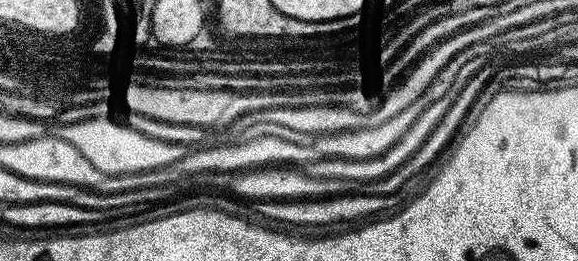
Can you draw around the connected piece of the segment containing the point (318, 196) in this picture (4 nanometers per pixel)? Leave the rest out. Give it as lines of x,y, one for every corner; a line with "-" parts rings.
478,68
477,71
465,81
464,88
461,89
460,87
459,90
456,91
454,105
450,105
446,117
442,117
442,121
438,121
434,133
430,133
430,137
426,137
426,142
422,144
422,149
418,149
418,153
414,153
414,157
410,157
410,161
405,161
403,165
398,165
398,169
394,169
394,173
390,173
386,177
375,179
369,183
366,181
342,181
341,179
315,179
314,177
305,175
300,179
300,183
304,183
304,191
316,191
312,198
316,201
324,201
329,197
339,195
394,195
403,192
404,186
410,181
410,177
414,177
418,173
429,170
429,168
433,166
431,163
434,162
440,154
443,156
445,152
449,150
450,144
457,138
461,128
464,127
464,118
470,109
470,105
474,101
474,97
478,97
478,93
482,93
484,86
486,86
493,77
494,71
491,71
490,68

